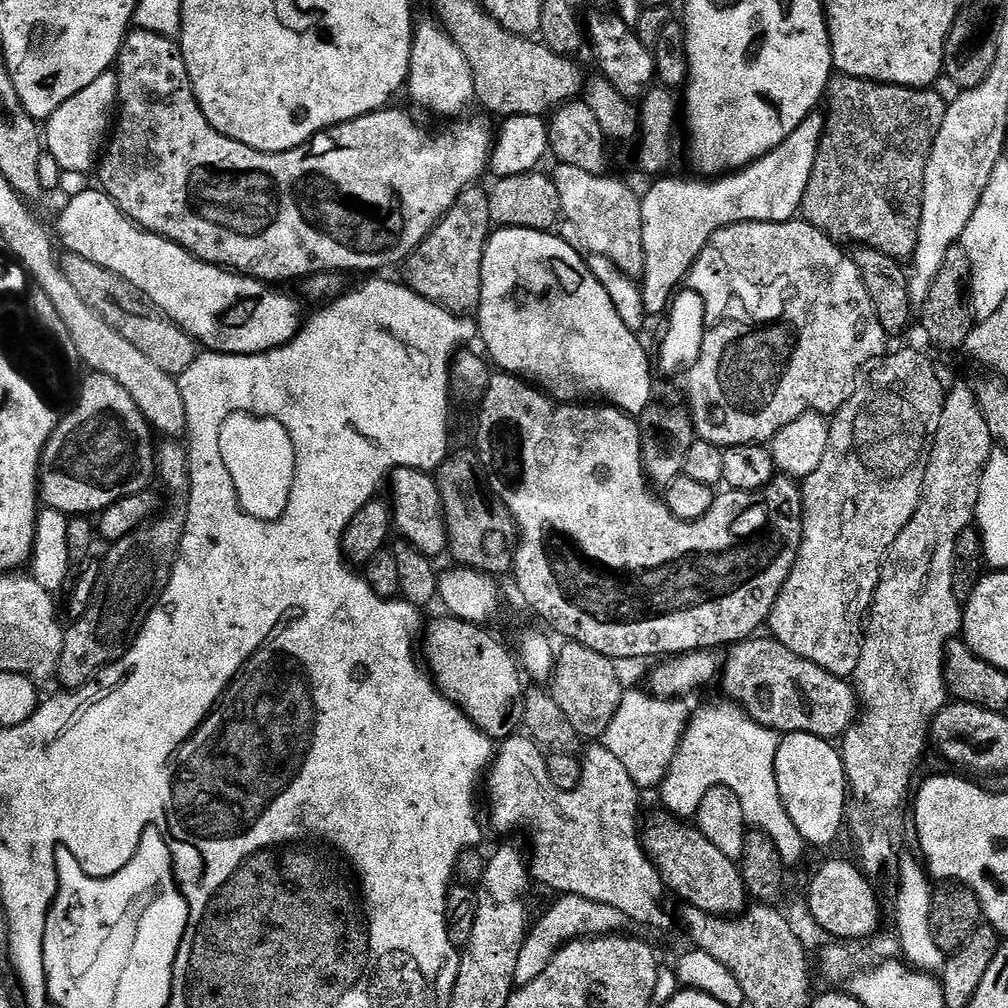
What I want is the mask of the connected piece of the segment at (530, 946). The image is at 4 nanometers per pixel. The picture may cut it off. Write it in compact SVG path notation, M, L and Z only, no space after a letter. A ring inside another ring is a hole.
M562 894L556 900L544 916L537 923L536 921L533 923L530 933L525 937L514 976L514 981L519 987L528 985L538 974L542 974L557 949L563 947L564 943L589 936L609 935L615 929L613 926L616 913L610 906L582 899L580 895ZM550 932L552 932L552 940L550 940Z

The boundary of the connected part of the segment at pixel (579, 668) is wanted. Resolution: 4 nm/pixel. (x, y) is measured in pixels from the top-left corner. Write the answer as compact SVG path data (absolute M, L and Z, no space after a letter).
M579 642L559 645L550 679L552 703L558 706L561 715L568 719L577 734L584 735L585 732L588 736L594 736L590 738L599 737L618 710L622 685L615 667L617 665L611 655L605 654L599 647Z

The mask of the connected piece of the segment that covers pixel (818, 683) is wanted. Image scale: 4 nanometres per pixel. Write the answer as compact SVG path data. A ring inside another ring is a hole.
M745 638L727 649L728 661L723 661L722 676L724 672L724 688L733 696L729 697L749 718L771 732L805 732L822 742L843 737L858 716L857 689L851 688L847 679L796 656L775 639L756 639Z

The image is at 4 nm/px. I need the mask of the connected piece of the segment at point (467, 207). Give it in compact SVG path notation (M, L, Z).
M473 186L465 190L432 233L415 248L402 265L403 283L422 298L457 314L465 314L480 303L482 262L494 232L488 192Z

